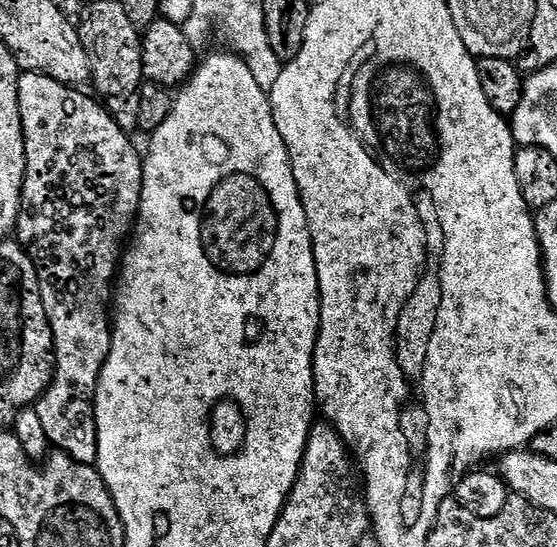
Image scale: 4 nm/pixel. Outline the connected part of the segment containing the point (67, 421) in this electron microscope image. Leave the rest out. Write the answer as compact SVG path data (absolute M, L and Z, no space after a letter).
M23 72L18 79L18 90L20 91L20 119L24 127L24 151L26 152L26 178L22 188L22 214L18 216L18 229L20 234L22 233L21 244L33 259L34 266L38 268L38 282L44 299L44 311L48 315L48 323L52 327L54 336L54 382L38 398L36 408L49 444L57 452L66 453L81 465L94 465L98 459L98 428L96 427L94 400L102 368L110 354L112 294L116 288L116 278L124 256L124 246L138 220L138 208L142 202L144 157L141 152L137 153L134 150L134 145L130 142L131 134L116 124L114 116L107 111L106 106L95 100L93 96L91 96L92 98L85 97L81 88L61 85L56 79L46 76L44 73Z

